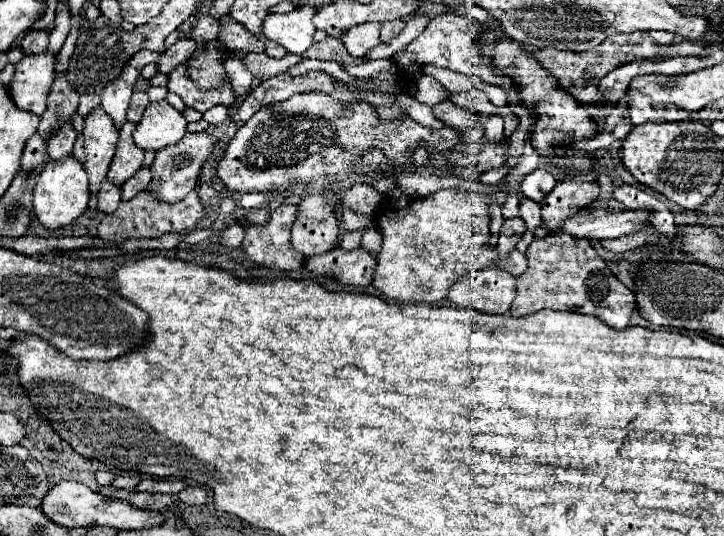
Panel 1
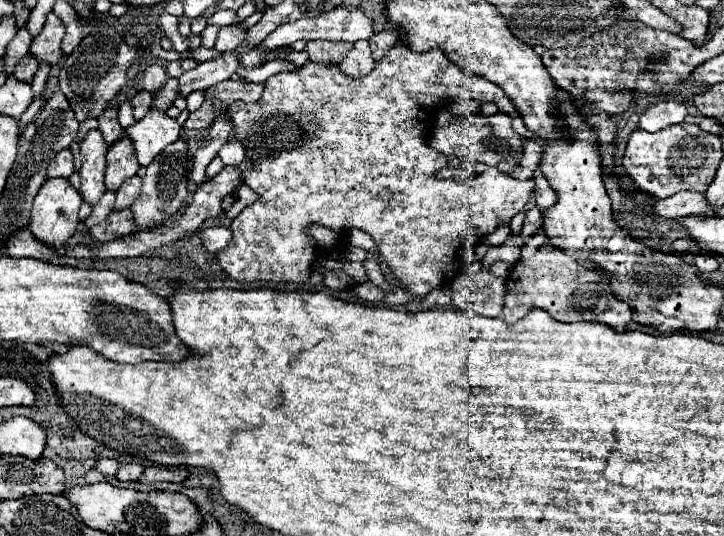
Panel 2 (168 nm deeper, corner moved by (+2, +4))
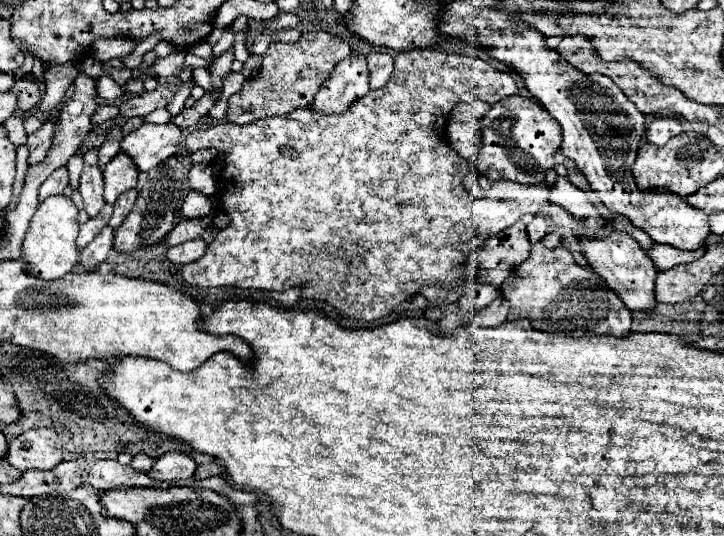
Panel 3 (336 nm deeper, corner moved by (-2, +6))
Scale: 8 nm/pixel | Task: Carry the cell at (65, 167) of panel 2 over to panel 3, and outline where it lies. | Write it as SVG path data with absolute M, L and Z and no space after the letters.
M58 168L58 170L52 172L52 174L48 176L48 180L44 180L44 184L40 186L38 202L44 202L48 196L62 194L66 186L68 186L68 170L66 170L66 168Z

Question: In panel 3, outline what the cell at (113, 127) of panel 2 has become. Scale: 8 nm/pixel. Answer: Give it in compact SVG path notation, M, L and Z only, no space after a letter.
M112 128L108 132L108 138L106 138L104 146L98 150L98 166L100 168L104 168L120 152L120 140L122 140L122 130L120 128Z

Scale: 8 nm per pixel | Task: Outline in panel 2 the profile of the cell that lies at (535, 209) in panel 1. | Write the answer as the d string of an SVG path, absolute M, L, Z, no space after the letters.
M532 206L528 212L526 212L526 220L524 220L524 226L522 226L522 234L528 238L532 234L536 234L536 230L542 228L542 212Z

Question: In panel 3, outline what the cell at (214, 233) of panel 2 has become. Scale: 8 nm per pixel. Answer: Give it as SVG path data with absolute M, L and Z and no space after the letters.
M200 238L200 240L190 240L190 242L184 242L180 246L172 246L166 250L166 258L170 264L188 264L188 262L194 262L198 260L204 252L206 252L208 244Z

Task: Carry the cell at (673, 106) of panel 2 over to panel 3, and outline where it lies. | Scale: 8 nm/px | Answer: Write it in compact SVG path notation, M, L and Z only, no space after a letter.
M654 118L652 124L648 126L646 140L650 144L664 146L670 138L674 138L674 136L678 136L682 132L684 132L682 120L676 120L676 118Z

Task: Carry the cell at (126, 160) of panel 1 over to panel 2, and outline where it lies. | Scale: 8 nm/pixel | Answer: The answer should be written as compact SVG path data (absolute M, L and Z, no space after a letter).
M124 134L120 140L116 140L110 146L110 150L106 154L106 178L104 178L106 188L116 192L126 178L130 178L138 172L138 168L140 168L140 164L134 156L132 140Z

